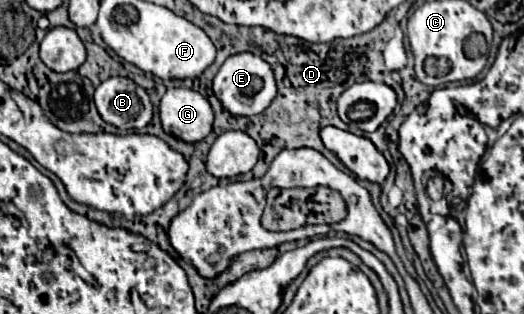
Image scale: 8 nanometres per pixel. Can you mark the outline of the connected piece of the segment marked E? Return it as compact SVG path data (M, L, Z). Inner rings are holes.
M240 52L240 54L228 56L226 62L220 66L218 74L214 76L212 90L214 90L216 98L222 102L222 106L230 114L236 114L236 116L262 114L270 106L274 96L278 94L272 66L252 52Z

